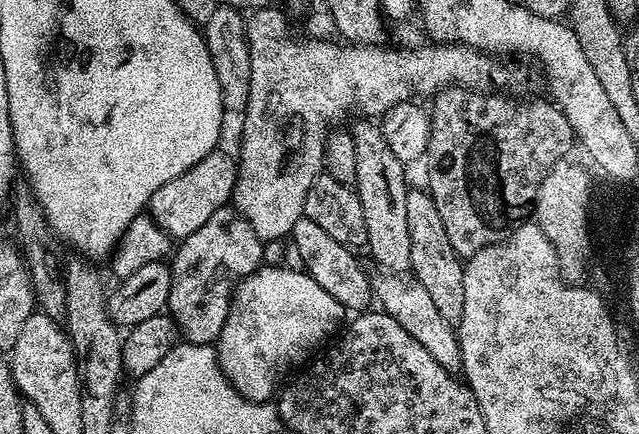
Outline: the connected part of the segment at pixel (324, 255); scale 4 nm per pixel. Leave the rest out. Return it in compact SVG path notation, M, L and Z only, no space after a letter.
M302 218L296 221L292 232L292 240L294 239L294 251L298 254L301 266L307 275L313 277L316 285L320 285L320 289L324 289L331 297L336 297L336 301L340 301L340 305L350 313L358 313L363 309L369 308L372 303L372 279L364 268L358 264L358 259L353 250L344 245L340 245L340 241L336 241L332 237L328 237L328 233L324 233L324 229L320 229L320 225L316 225L316 221L308 218Z

